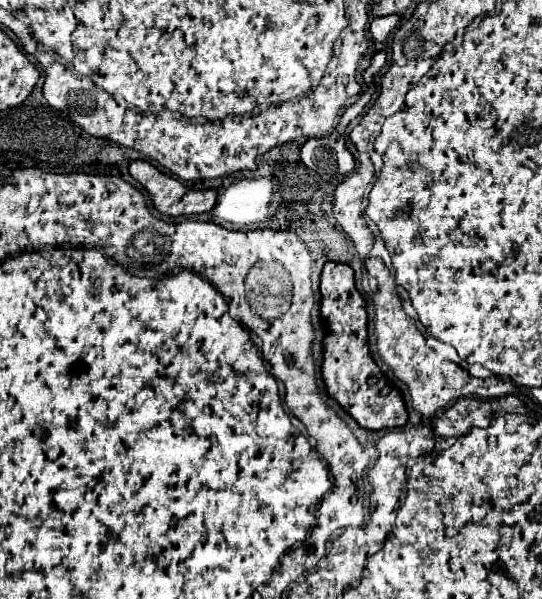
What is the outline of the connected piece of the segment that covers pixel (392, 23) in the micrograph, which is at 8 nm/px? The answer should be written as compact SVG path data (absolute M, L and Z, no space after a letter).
M383 16L383 18L373 18L371 26L369 26L369 32L373 36L373 42L375 44L381 44L387 40L387 36L391 34L391 30L399 24L399 16Z

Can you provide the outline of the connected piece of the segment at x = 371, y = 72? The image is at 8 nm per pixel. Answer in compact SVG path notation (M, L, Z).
M385 51L376 52L374 55L375 56L373 56L371 59L370 66L363 73L364 79L373 78L378 71L384 68L387 64L387 54Z

